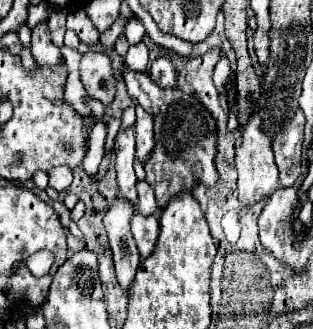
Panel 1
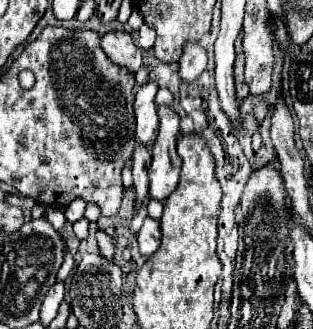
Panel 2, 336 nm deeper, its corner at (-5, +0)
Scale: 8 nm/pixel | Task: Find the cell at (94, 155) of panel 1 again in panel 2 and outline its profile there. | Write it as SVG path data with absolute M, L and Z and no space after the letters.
M82 198L74 200L74 202L66 208L66 220L68 220L70 224L74 224L76 220L80 220L80 218L84 216L84 210L86 210L86 202L84 202Z

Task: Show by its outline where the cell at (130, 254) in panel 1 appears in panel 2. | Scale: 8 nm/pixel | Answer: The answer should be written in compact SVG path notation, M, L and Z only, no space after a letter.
M138 146L132 154L132 178L134 178L134 194L136 194L136 206L144 202L148 196L148 168L150 168L152 152L148 148Z

